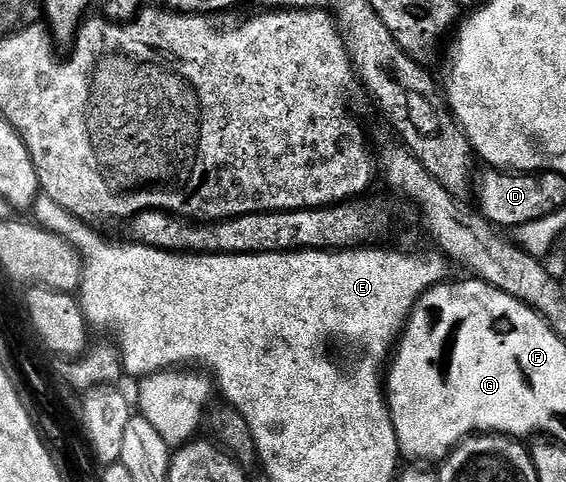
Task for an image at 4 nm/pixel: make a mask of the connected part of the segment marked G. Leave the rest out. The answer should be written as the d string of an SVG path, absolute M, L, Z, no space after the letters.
M468 279L462 284L439 284L418 300L396 341L391 356L393 365L387 368L387 399L397 431L397 447L402 457L410 456L413 462L444 461L462 440L474 434L529 438L533 436L529 428L549 424L549 420L545 420L545 408L521 404L521 400L533 400L533 392L525 388L525 376L517 372L513 356L509 356L513 344L505 344L505 340L513 340L513 336L509 336L513 320L505 320L505 308L521 308L524 301L484 280Z

